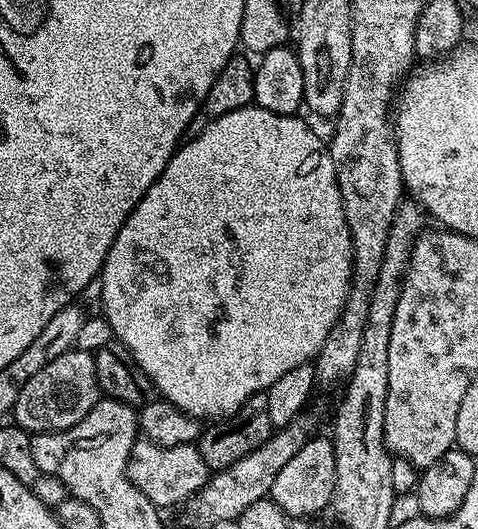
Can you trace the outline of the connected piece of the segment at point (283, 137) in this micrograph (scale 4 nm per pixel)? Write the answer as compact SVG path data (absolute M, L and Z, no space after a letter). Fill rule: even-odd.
M249 106L238 110L230 110L230 114L222 114L217 120L207 121L204 131L185 139L181 143L175 154L170 158L166 170L162 170L162 174L154 182L154 186L150 186L150 190L146 190L146 194L138 202L138 206L134 206L134 210L126 218L122 230L118 230L118 238L114 238L114 246L110 246L110 254L106 254L106 262L98 277L100 304L104 307L102 315L104 319L110 322L113 337L119 343L124 344L126 350L130 350L134 354L134 362L138 362L138 366L144 371L146 378L152 380L157 393L163 399L170 401L174 406L178 406L178 410L196 417L201 422L215 422L223 420L226 416L233 416L241 406L248 403L253 394L264 392L274 382L278 382L278 378L282 378L282 374L286 374L286 370L294 370L294 366L302 366L315 361L316 355L322 350L322 342L326 342L326 334L330 334L334 322L338 322L340 311L344 308L344 303L348 297L348 291L352 289L352 239L350 238L350 230L342 206L342 194L338 190L338 182L334 174L332 154L329 145L325 141L324 144L320 141L319 134L306 121L300 119L299 115L283 116L282 114L274 114L265 108Z

